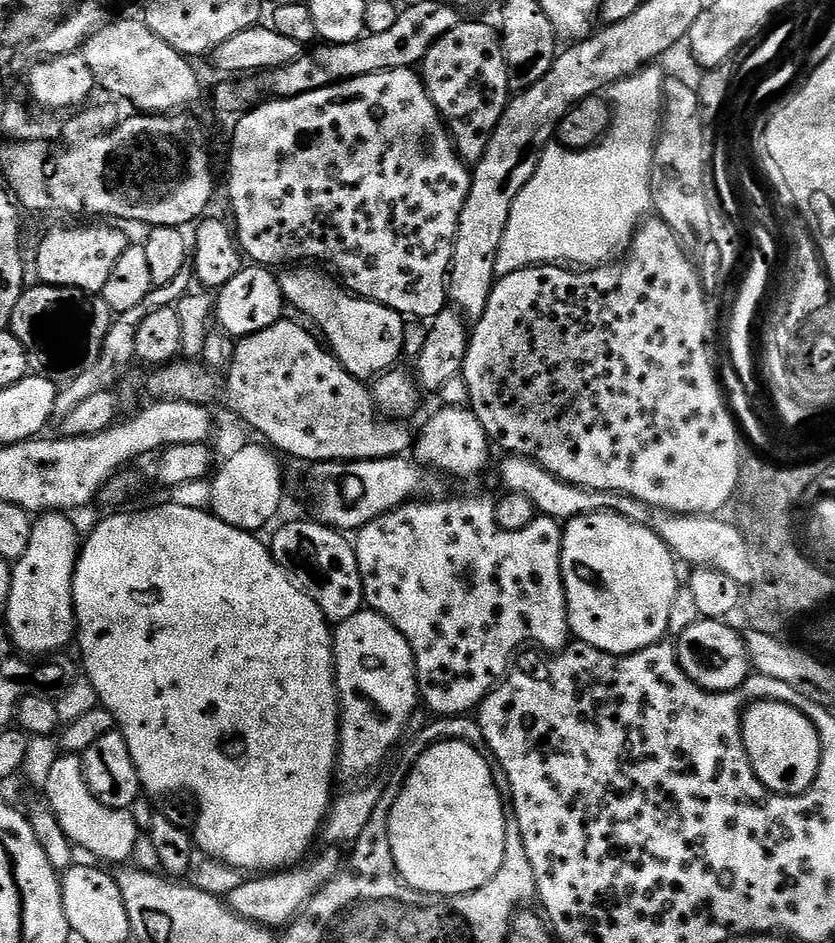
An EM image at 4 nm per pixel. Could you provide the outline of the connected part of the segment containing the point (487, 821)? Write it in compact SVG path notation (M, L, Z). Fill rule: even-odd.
M445 738L436 744L432 744L422 755L416 760L415 764L409 769L409 776L405 780L400 792L393 797L391 812L388 815L387 834L390 838L390 848L392 854L393 865L399 879L411 886L416 892L430 893L432 896L464 896L466 893L476 892L481 889L487 882L490 882L494 875L498 874L498 870L502 866L505 858L506 850L506 828L505 828L505 803L504 798L497 790L495 782L495 773L492 772L489 759L476 748L470 746L464 740L453 740Z

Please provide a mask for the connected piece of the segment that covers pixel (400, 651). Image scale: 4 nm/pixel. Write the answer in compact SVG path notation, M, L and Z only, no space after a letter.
M371 610L355 612L341 624L335 625L332 653L336 659L336 692L340 696L338 772L341 777L344 775L348 780L356 780L374 771L391 754L392 747L405 739L404 731L416 712L416 704L418 708L420 695L416 663L406 638L386 617Z

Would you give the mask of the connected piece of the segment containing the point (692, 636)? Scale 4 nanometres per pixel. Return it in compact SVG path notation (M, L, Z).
M696 620L675 641L676 657L680 668L699 688L708 692L734 692L748 681L750 661L743 635L724 620Z

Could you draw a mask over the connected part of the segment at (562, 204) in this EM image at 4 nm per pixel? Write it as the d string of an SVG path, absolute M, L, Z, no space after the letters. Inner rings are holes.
M649 66L635 76L628 76L611 85L612 126L596 147L574 152L553 142L540 153L534 178L530 178L530 182L522 186L522 194L514 198L510 222L506 222L506 234L502 234L502 246L498 246L497 277L542 264L603 266L627 253L636 229L653 211L652 170L656 158L656 138L660 134L665 83L666 76L656 66Z

